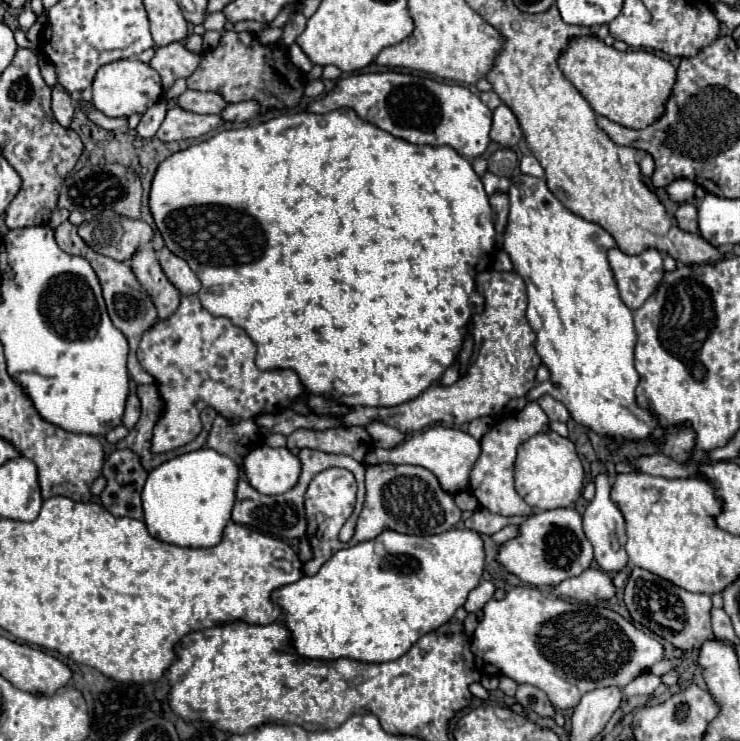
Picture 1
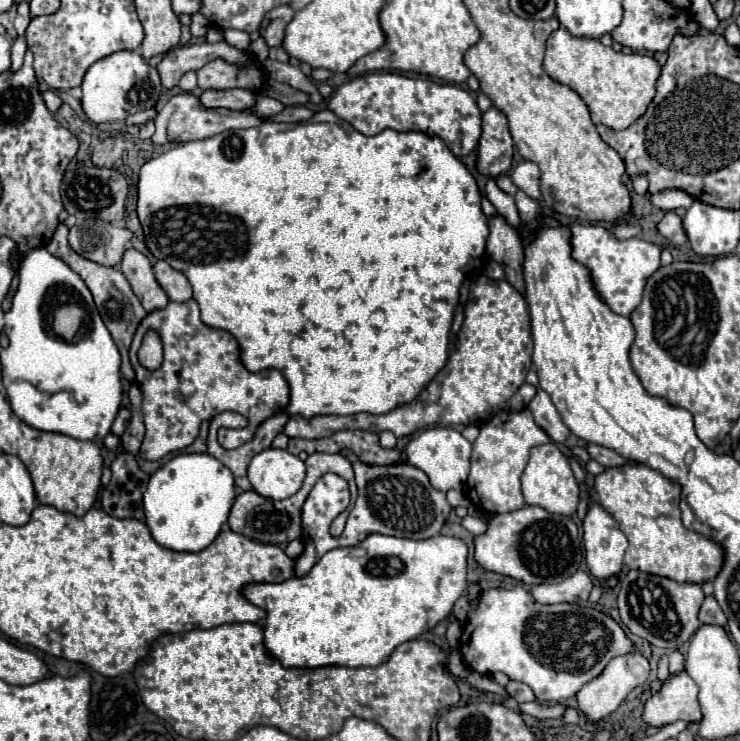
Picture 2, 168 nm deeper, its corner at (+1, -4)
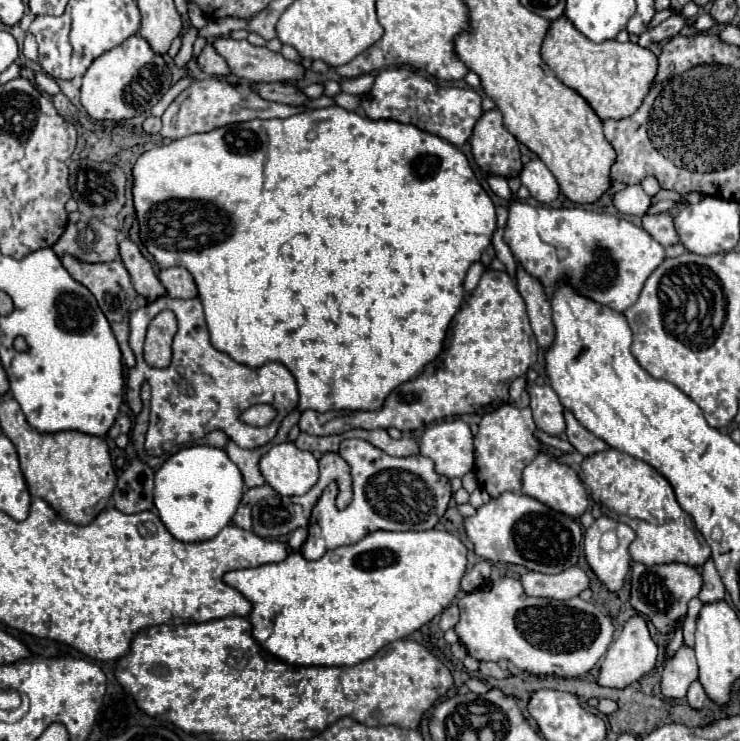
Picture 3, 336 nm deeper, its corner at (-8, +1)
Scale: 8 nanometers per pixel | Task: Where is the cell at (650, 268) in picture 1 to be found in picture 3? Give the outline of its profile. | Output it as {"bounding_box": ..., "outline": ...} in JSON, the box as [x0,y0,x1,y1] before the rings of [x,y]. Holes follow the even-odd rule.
{"bounding_box":[486,175,666,313],"outline":[[[488,175],[486,181],[498,197],[510,203],[504,241],[512,249],[516,261],[520,261],[530,275],[540,279],[548,297],[552,295],[556,283],[566,279],[568,285],[572,285],[580,295],[586,295],[614,311],[624,313],[638,301],[646,279],[666,257],[664,247],[650,233],[626,219],[608,213],[586,211],[582,207],[534,207],[512,197],[506,177]]]}

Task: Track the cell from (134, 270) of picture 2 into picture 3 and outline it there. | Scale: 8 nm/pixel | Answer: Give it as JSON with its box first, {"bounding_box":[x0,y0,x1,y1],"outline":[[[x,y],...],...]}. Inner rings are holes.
{"bounding_box":[120,239,166,303],"outline":[[[130,239],[120,241],[120,257],[124,261],[124,267],[128,269],[134,289],[148,301],[152,303],[158,297],[166,295],[166,289],[162,287],[158,275],[154,273],[152,263],[142,255],[140,247],[132,243]]]}

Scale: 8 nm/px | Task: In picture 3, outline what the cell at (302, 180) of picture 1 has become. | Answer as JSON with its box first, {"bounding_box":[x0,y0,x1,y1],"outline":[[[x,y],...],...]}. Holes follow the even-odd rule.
{"bounding_box":[132,105,496,411],"outline":[[[336,105],[307,109],[288,119],[254,119],[176,139],[170,145],[142,153],[132,175],[140,237],[160,269],[180,265],[192,273],[198,297],[204,305],[212,345],[228,353],[236,363],[248,367],[262,367],[270,361],[286,365],[298,383],[300,411],[378,411],[382,399],[386,399],[398,383],[414,379],[430,359],[436,359],[442,351],[442,339],[446,339],[446,327],[450,327],[450,319],[458,313],[458,307],[462,307],[464,277],[470,265],[480,261],[480,255],[490,245],[492,233],[496,231],[494,203],[460,149],[452,143],[432,143],[432,135],[418,127],[396,127],[396,121],[370,123],[370,119],[360,113]]]}

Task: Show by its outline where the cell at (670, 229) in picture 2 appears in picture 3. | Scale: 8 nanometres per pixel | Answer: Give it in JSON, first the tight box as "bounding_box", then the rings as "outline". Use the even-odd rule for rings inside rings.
{"bounding_box":[642,213,680,247],"outline":[[[658,213],[654,217],[644,215],[642,217],[642,227],[664,247],[680,243],[678,239],[678,231],[674,227],[674,217],[670,213]]]}

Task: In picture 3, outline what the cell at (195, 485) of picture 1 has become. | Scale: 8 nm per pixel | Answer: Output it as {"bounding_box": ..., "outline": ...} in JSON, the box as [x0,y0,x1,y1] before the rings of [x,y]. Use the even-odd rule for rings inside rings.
{"bounding_box":[153,445,244,543],"outline":[[[192,445],[174,453],[156,471],[153,502],[164,527],[184,543],[208,541],[232,521],[232,515],[244,493],[240,469],[230,461],[224,449]]]}

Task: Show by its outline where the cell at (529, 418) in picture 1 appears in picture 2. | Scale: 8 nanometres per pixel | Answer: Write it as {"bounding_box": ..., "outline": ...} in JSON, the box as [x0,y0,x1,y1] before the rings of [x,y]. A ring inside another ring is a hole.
{"bounding_box":[467,408,549,514],"outline":[[[527,408],[519,412],[499,412],[493,418],[489,418],[481,428],[479,436],[473,442],[473,454],[471,454],[471,472],[467,478],[469,498],[471,502],[493,514],[493,512],[509,512],[509,508],[521,508],[523,496],[521,496],[521,472],[527,466],[529,450],[533,446],[547,444],[549,436],[537,428],[531,412]]]}

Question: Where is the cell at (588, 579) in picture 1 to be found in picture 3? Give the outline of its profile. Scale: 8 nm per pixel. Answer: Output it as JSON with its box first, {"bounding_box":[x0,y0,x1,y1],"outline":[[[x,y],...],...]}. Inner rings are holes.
{"bounding_box":[522,567,590,599],"outline":[[[570,567],[560,575],[544,575],[528,571],[522,575],[526,595],[546,599],[572,599],[590,587],[590,577],[580,567]]]}

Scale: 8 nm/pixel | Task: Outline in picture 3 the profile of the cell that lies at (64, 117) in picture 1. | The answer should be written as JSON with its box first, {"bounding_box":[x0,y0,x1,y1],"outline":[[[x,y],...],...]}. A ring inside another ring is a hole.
{"bounding_box":[34,73,60,95],"outline":[[[36,73],[34,81],[36,81],[36,85],[38,85],[44,93],[48,93],[48,95],[58,95],[58,93],[60,93],[58,83],[56,83],[54,79],[50,79],[50,77],[46,77],[46,75],[42,75],[42,73]]]}

